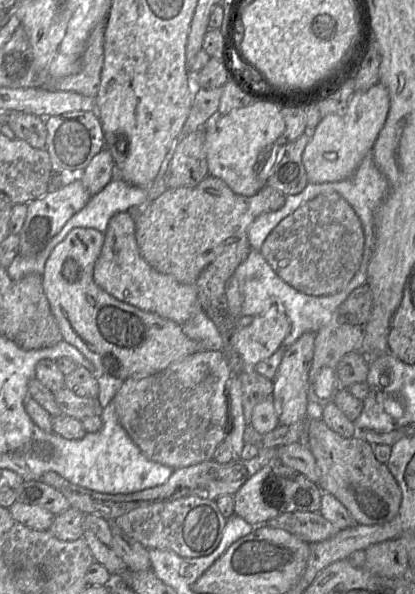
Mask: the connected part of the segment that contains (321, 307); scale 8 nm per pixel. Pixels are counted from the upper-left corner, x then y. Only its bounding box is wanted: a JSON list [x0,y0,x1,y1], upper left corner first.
[233,250,367,347]

